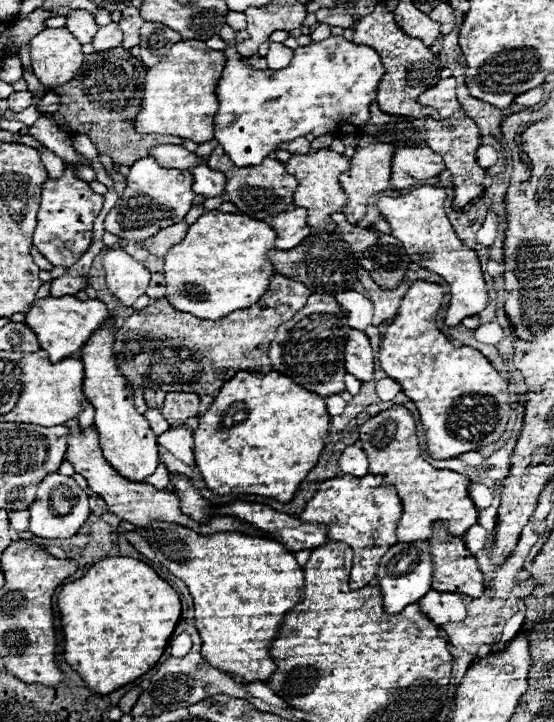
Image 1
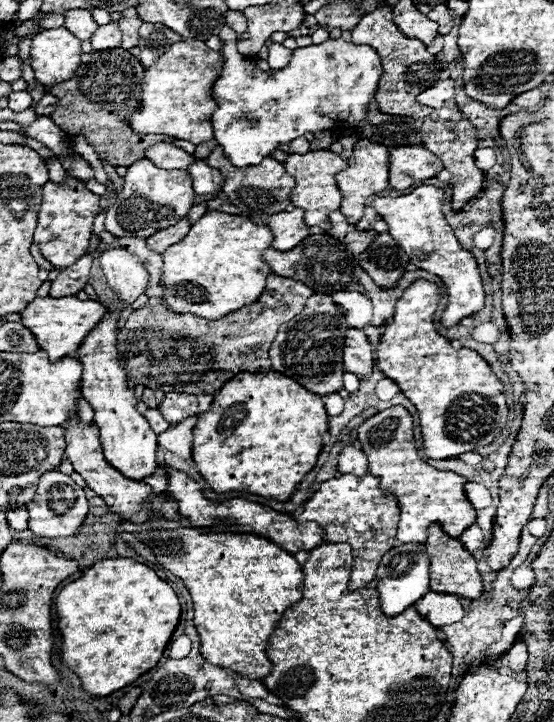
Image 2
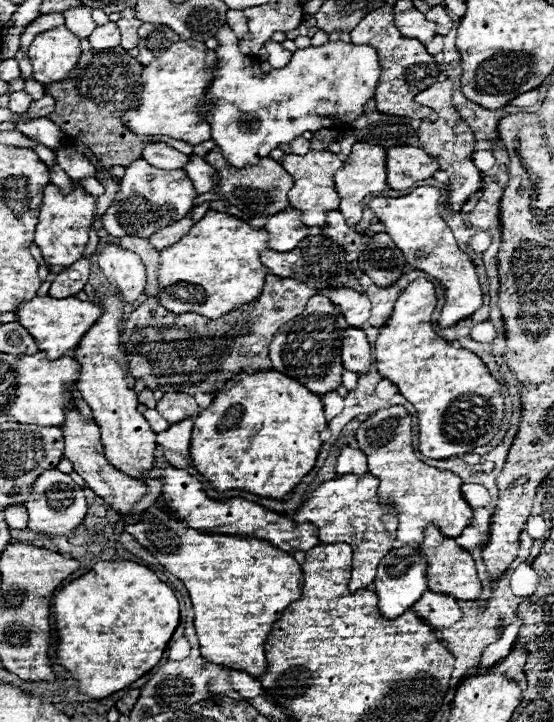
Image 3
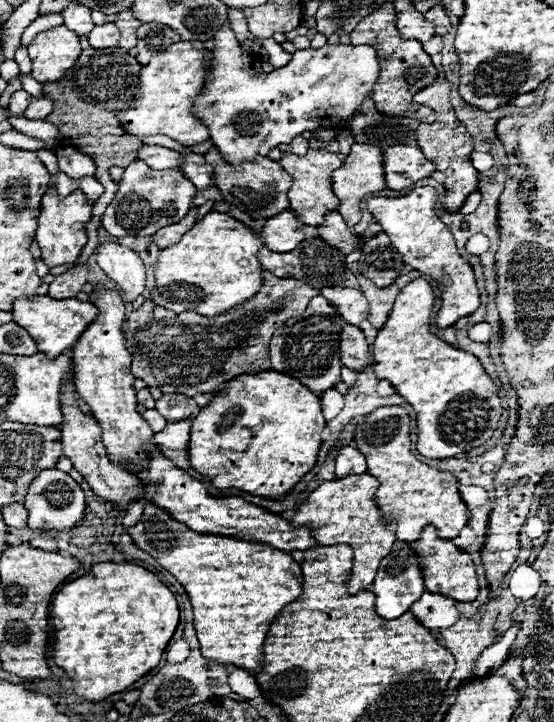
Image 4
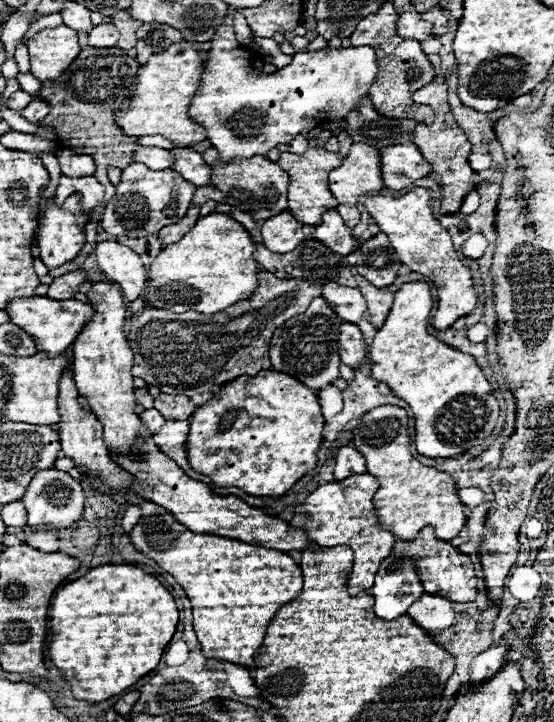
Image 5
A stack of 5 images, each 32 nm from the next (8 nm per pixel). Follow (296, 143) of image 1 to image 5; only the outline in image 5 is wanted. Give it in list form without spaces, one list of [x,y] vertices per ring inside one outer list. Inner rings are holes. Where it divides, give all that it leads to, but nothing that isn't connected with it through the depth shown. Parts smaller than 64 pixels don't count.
[[[298,134],[290,144],[286,144],[286,146],[278,146],[278,150],[280,152],[290,152],[290,154],[298,154],[298,156],[302,156],[304,152],[306,152],[306,148],[308,148],[308,140],[302,136],[302,134]]]

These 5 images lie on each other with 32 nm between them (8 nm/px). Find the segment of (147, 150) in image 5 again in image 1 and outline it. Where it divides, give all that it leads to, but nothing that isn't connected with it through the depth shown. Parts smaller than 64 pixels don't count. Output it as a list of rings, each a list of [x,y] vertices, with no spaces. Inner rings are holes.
[[[170,144],[152,148],[150,156],[154,156],[162,166],[178,168],[178,170],[190,170],[198,164],[206,164],[206,158],[200,158],[194,152],[188,152],[184,146],[170,146]]]

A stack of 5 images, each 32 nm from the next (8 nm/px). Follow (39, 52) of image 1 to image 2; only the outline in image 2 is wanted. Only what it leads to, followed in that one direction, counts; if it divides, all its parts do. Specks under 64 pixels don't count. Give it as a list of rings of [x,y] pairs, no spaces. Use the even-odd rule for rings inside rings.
[[[64,26],[42,30],[32,38],[30,64],[42,86],[54,86],[74,76],[80,66],[80,42]]]

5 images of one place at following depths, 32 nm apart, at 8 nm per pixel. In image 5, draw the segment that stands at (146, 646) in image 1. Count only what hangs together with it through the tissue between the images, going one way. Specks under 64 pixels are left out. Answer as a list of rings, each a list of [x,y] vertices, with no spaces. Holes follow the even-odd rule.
[[[102,564],[92,568],[86,576],[66,584],[56,594],[50,606],[50,660],[64,672],[64,678],[72,684],[72,692],[76,698],[102,702],[130,688],[158,666],[162,652],[176,632],[176,624],[176,602],[156,576],[146,574],[134,564]]]

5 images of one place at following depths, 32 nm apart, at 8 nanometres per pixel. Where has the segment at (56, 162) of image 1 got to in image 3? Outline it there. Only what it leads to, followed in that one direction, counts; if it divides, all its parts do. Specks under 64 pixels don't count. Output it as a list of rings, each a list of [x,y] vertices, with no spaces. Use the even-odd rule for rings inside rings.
[[[54,164],[54,168],[50,170],[50,182],[56,184],[56,186],[60,186],[62,190],[70,188],[70,178],[68,178],[68,174],[58,164]]]

